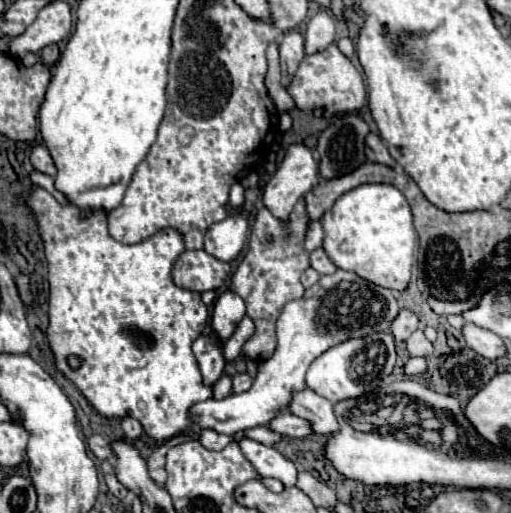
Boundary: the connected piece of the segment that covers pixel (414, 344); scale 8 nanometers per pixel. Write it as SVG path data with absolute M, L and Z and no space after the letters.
M420 328L414 330L414 334L410 334L410 338L406 340L406 348L410 356L430 356L432 354L432 344Z

